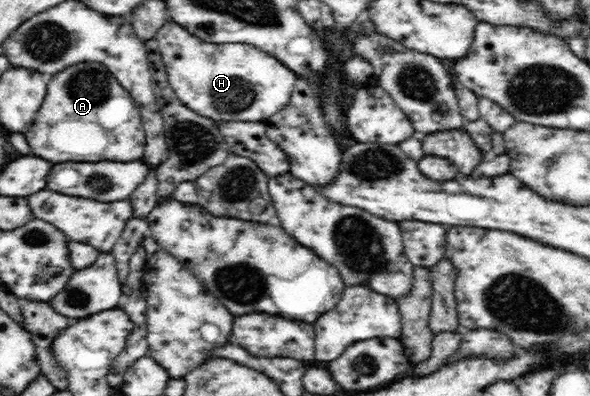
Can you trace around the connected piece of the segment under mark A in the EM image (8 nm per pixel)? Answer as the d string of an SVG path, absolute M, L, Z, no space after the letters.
M80 61L52 76L46 98L32 126L24 132L36 156L50 162L143 160L146 132L140 110L106 65Z

